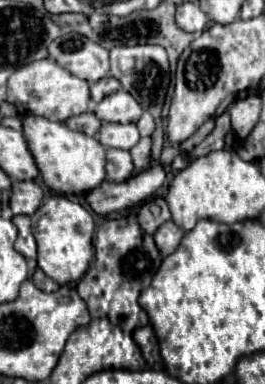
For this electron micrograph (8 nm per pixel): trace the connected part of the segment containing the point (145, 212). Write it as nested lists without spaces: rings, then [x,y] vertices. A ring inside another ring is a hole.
[[[155,197],[143,203],[141,211],[139,211],[139,225],[143,231],[147,233],[155,233],[157,227],[165,221],[171,219],[171,211],[167,207],[167,201],[163,197]]]

